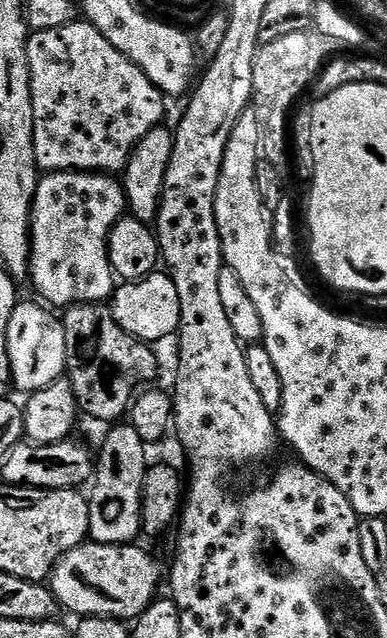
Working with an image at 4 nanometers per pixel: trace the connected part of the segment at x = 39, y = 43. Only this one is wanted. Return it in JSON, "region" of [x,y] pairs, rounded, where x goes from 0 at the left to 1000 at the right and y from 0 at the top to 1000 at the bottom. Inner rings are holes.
{"region":[[[202,31],[176,34],[168,41],[132,44],[129,47],[98,47],[78,52],[70,67],[70,85],[75,88],[75,118],[80,119],[80,157],[85,158],[85,237],[96,246],[96,259],[109,268],[134,270],[140,266],[227,266],[233,270],[313,270],[331,262],[333,246],[344,241],[357,226],[401,199],[419,196],[426,185],[429,149],[419,147],[413,138],[390,132],[380,118],[359,108],[307,75],[289,72],[251,45],[233,41],[227,33]]]}

